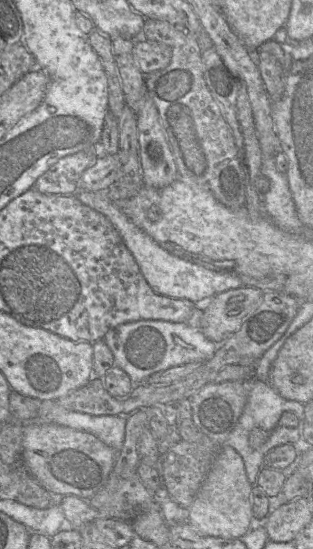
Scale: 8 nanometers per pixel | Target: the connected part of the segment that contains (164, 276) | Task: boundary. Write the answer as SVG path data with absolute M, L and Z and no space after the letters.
M78 190L75 197L86 206L98 211L109 219L121 236L125 246L134 257L143 277L152 288L160 295L188 299L203 308L203 304L215 295L230 289L242 287L242 282L233 271L217 271L179 258L155 242L142 229L135 226L130 219L115 205L108 191Z

